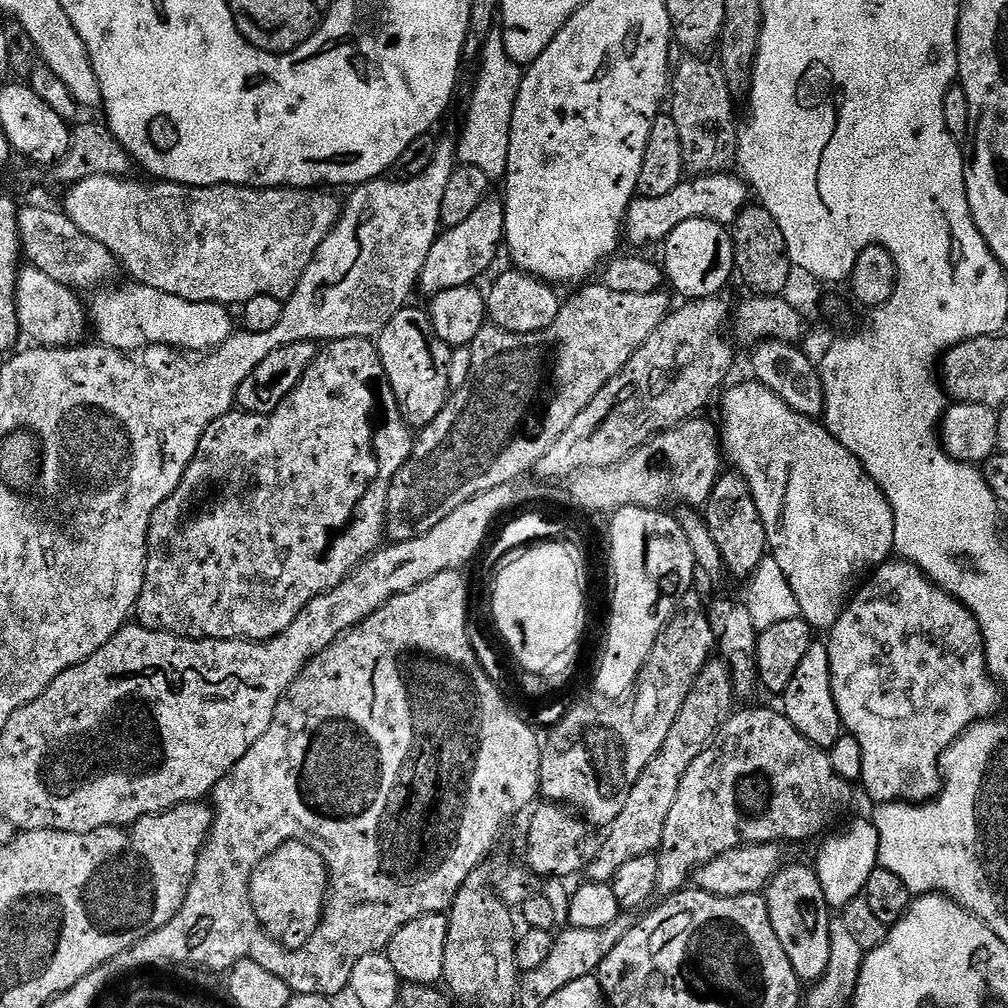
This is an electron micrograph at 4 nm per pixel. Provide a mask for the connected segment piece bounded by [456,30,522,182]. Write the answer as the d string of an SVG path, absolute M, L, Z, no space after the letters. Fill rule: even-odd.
M503 31L488 33L478 57L480 73L476 76L476 85L472 88L472 97L468 100L468 113L464 116L464 129L460 132L460 145L456 148L457 161L460 164L478 166L489 181L503 181L508 172L510 154L510 126L514 118L514 106L520 89L521 65L515 64L506 54Z

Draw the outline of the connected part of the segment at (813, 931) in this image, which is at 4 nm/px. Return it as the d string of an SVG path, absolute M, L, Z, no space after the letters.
M785 863L768 884L766 899L774 934L778 934L778 942L782 942L782 950L786 950L790 966L794 966L794 974L798 974L801 982L821 980L830 962L830 926L833 917L828 916L830 907L815 871L809 865L807 868L804 864Z

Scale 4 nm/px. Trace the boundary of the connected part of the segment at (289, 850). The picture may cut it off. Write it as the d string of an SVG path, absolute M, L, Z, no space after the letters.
M291 840L262 858L250 878L246 900L250 911L256 915L257 925L289 950L301 948L324 916L324 905L330 895L330 877L324 863L308 864L308 860L316 859L313 848Z

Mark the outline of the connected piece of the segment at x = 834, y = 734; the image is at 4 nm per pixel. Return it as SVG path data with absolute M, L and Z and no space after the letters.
M813 642L806 650L806 656L798 663L793 677L782 693L782 711L785 718L814 746L825 750L834 746L842 735L842 725L838 706L834 702L832 693L832 675L830 674L830 658L828 657L828 645L824 642Z

